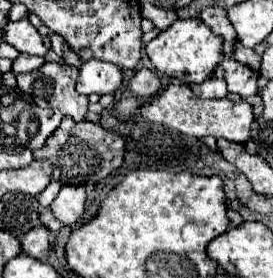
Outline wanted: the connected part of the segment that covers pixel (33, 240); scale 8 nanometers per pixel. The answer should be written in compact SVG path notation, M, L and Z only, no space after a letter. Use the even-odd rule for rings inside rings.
M37 226L29 230L21 242L23 254L45 262L49 256L49 230L45 226Z

